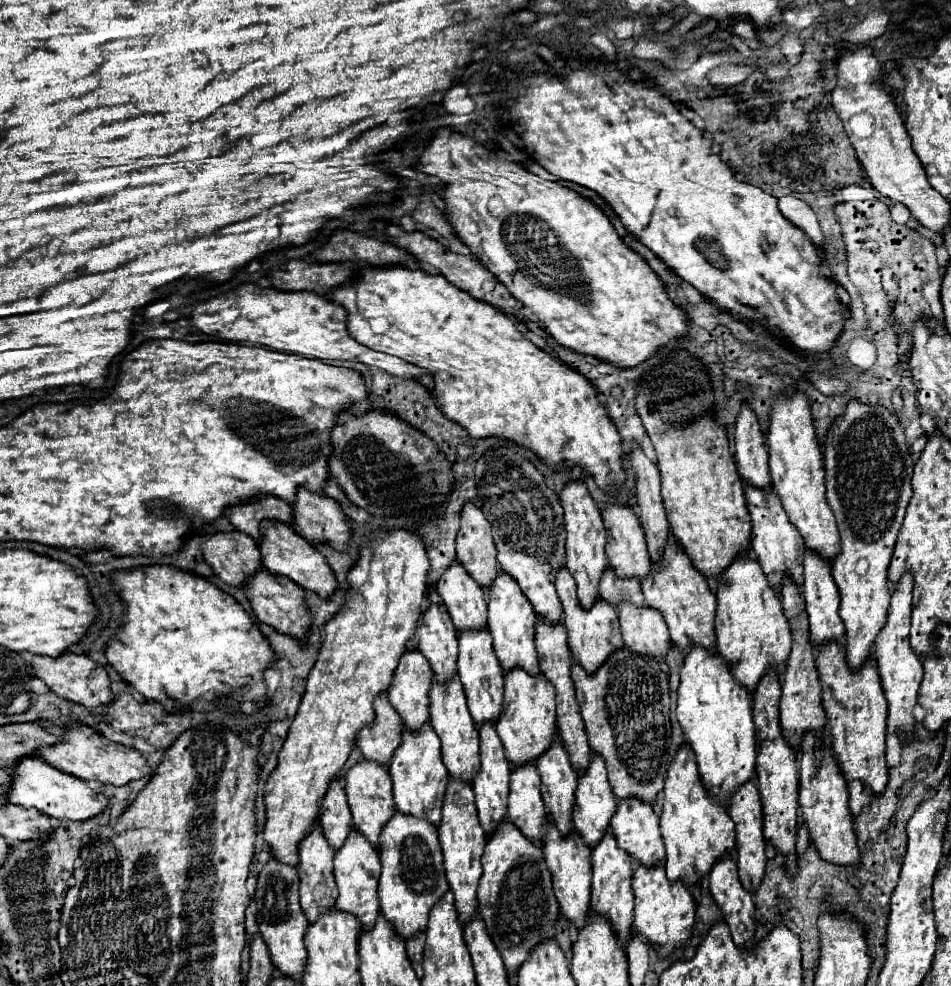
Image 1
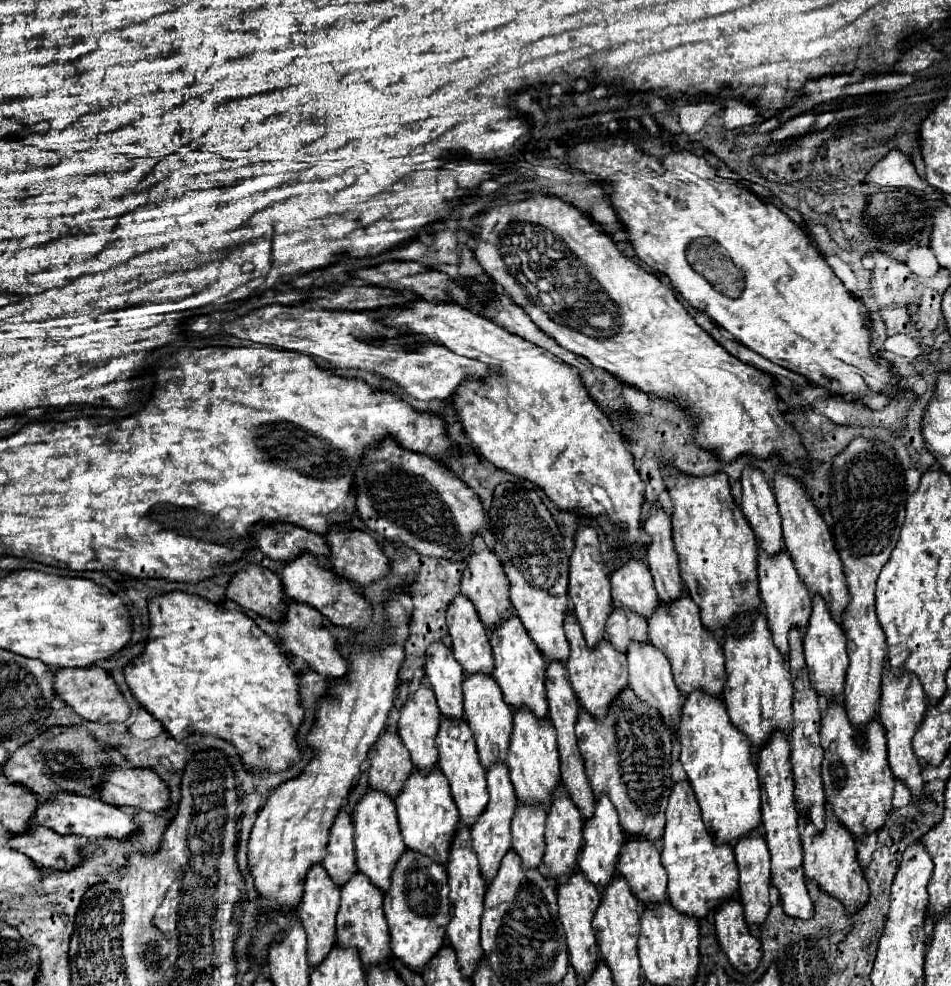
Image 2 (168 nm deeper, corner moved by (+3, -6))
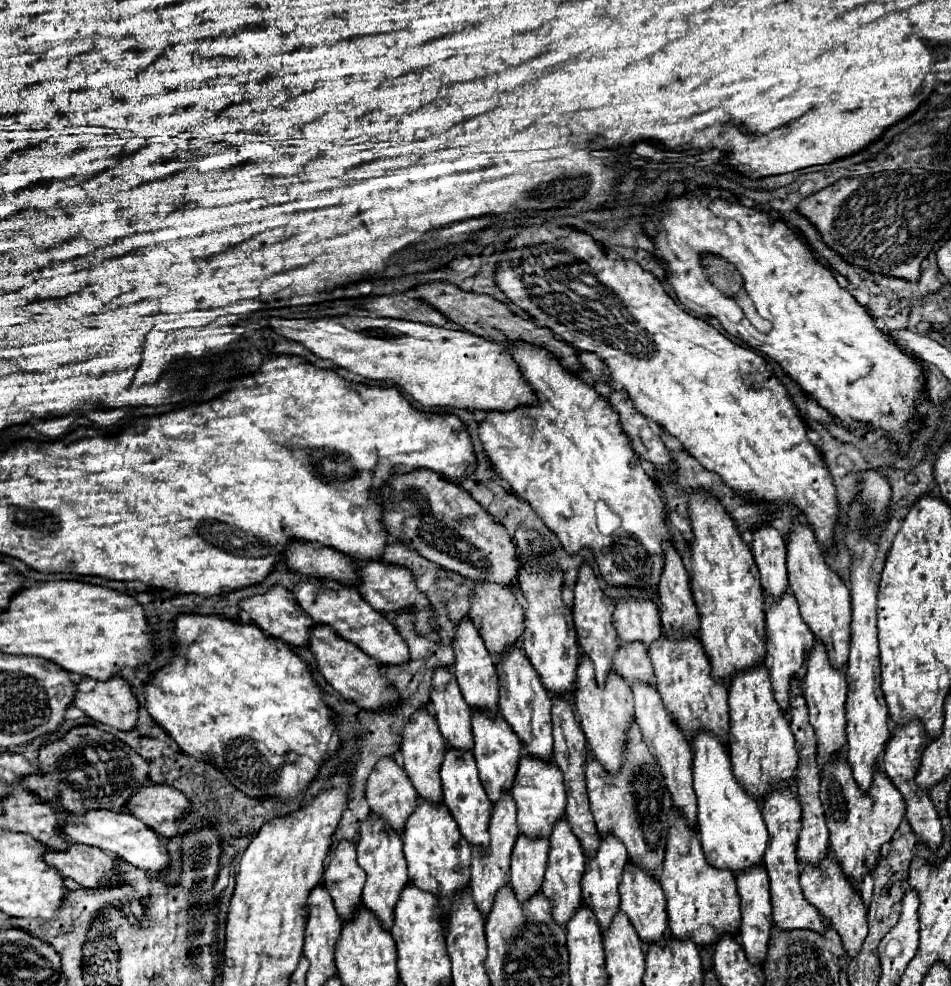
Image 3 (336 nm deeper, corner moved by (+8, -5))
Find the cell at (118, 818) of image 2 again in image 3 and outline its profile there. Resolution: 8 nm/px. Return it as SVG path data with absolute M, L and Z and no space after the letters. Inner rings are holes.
M88 812L88 816L70 814L68 822L62 828L62 836L70 844L96 846L146 872L162 872L170 866L170 852L166 844L160 842L160 838L156 836L156 832L152 832L152 828L148 828L142 820L138 820L132 814L122 812Z

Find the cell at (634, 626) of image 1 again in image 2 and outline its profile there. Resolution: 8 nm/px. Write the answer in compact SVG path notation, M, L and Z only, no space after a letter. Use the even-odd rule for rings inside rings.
M631 641L627 647L627 661L629 661L629 685L633 687L637 697L641 697L643 701L653 705L661 713L667 727L671 727L675 731L679 725L683 695L679 693L679 689L673 681L671 665L669 665L669 659L665 657L665 653L661 653L661 649L657 649L649 641Z

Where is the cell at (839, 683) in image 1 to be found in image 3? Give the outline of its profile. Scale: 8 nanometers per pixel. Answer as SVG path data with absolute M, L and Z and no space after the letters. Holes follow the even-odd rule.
M840 760L840 764L832 764L832 768L822 768L820 800L826 812L832 852L838 858L842 872L854 884L860 884L862 878L876 868L880 860L880 848L888 844L898 830L906 812L904 798L882 772L874 774L874 784L868 794L864 794L854 782L848 762Z

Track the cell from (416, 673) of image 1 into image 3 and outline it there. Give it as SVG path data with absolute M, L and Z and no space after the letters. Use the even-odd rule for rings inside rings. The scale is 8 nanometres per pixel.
M416 712L412 720L408 722L408 728L404 728L404 742L402 742L402 758L404 758L404 770L408 778L412 780L416 792L420 798L442 804L442 782L440 782L440 766L444 762L446 754L446 742L438 730L436 720L428 712Z

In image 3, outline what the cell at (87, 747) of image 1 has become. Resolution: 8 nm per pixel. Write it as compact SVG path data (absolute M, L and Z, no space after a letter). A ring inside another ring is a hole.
M144 786L128 802L128 812L164 838L178 836L176 820L190 812L190 800L172 786Z

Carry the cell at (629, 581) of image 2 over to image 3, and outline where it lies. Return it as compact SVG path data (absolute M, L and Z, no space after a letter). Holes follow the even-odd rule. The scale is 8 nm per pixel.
M620 600L614 612L614 626L624 644L642 642L646 648L650 648L650 644L662 636L660 614L654 600Z

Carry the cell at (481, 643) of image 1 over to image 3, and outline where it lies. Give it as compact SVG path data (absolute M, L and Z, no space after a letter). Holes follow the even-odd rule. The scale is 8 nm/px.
M472 710L472 732L474 732L474 758L478 764L478 772L480 772L480 780L482 786L490 798L492 804L496 804L500 800L500 796L504 792L510 792L514 778L516 778L516 770L518 770L518 762L522 756L522 742L520 738L514 734L512 728L508 728L508 724L496 716L490 718L486 714L482 714L480 710Z

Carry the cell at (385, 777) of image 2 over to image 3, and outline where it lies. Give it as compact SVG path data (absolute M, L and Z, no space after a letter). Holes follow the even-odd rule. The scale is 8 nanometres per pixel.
M384 758L376 764L366 784L366 800L370 810L382 820L388 820L390 828L398 834L402 834L408 816L418 806L414 786L394 758Z

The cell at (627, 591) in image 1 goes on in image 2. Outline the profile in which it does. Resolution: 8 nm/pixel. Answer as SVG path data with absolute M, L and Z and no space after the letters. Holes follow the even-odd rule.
M613 607L609 619L607 619L607 635L615 649L621 649L625 653L629 641L647 641L647 621L637 615L631 609L619 609Z

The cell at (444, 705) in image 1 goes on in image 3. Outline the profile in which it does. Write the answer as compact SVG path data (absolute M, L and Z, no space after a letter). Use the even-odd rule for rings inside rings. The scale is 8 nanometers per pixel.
M448 748L440 776L442 776L442 788L444 788L444 804L450 810L450 814L454 816L460 834L468 840L470 846L476 846L486 852L490 846L488 822L490 822L490 814L492 814L492 802L488 800L488 796L480 784L472 752Z

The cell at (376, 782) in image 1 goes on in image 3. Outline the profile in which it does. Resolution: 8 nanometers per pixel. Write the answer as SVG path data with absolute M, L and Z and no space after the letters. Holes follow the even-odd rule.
M370 814L370 818L360 826L360 840L356 842L358 864L366 872L366 886L362 892L362 902L376 918L380 918L380 926L390 932L394 924L394 906L400 898L402 888L408 884L406 858L402 852L402 838L378 816Z

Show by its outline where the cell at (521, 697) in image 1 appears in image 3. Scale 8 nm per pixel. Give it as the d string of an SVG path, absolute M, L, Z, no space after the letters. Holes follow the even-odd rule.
M524 754L512 786L512 796L518 806L520 834L530 838L550 838L554 824L562 820L566 812L566 788L564 788L562 772L552 762L536 760Z

